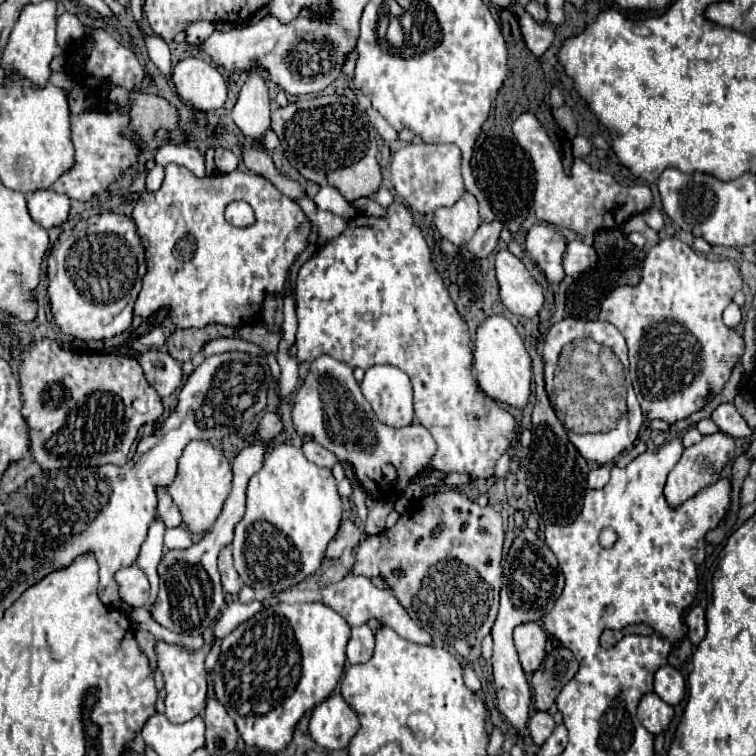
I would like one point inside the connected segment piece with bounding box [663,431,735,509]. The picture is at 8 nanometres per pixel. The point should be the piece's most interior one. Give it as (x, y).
(701, 464)

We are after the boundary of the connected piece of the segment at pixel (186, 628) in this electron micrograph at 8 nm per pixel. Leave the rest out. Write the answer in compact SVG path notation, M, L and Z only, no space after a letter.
M249 445L235 457L233 489L223 505L221 515L211 527L211 533L207 533L199 543L195 543L193 547L185 551L167 551L163 561L159 563L161 585L159 585L159 597L151 615L157 623L167 627L169 631L195 637L195 635L201 635L217 619L225 603L225 595L223 595L223 587L221 587L219 571L217 571L217 555L221 547L231 543L233 529L241 521L241 515L245 513L245 487L251 475L259 471L263 463L263 453L265 453L265 445Z

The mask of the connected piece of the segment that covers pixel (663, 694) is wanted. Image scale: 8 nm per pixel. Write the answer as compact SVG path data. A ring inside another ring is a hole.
M671 665L661 667L655 673L655 693L671 707L679 705L685 697L685 679L683 679L681 671L677 671Z

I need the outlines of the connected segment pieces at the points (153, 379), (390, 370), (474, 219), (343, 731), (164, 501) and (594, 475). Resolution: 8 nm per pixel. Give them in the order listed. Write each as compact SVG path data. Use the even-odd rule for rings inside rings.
M149 349L139 355L139 363L145 371L147 381L155 387L161 397L173 395L183 385L183 369L177 359L173 359L167 351Z
M393 365L367 369L361 391L381 423L389 427L407 427L413 423L413 391L409 377L401 369Z
M465 193L453 207L437 209L433 223L443 239L453 245L465 245L481 225L479 203L471 193Z
M331 695L313 709L309 733L317 745L325 749L345 749L357 731L359 717L341 695Z
M157 487L159 489L159 493L157 493L157 517L161 517L163 519L163 523L165 523L165 527L177 527L179 525L179 519L177 517L169 517L169 515L173 515L173 511L177 511L177 509L173 509L171 505L171 497L167 497L167 491L165 491L165 487Z
M603 465L603 467L597 467L597 469L589 471L587 483L591 485L591 489L601 489L601 487L607 485L607 481L609 481L609 467Z

